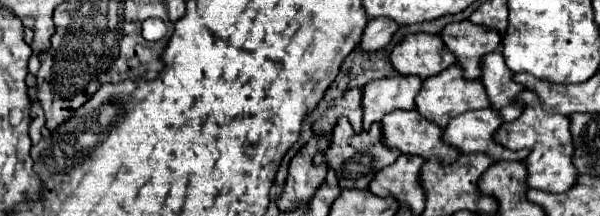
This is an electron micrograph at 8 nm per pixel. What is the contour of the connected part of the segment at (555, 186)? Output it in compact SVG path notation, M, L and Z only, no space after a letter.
M522 91L516 101L522 105L522 113L512 123L504 123L496 133L494 141L510 151L530 149L530 155L524 159L528 177L526 185L530 189L540 189L548 193L564 193L576 181L576 167L572 165L572 137L568 129L568 117L564 115L548 115L542 111L538 97L532 91Z

